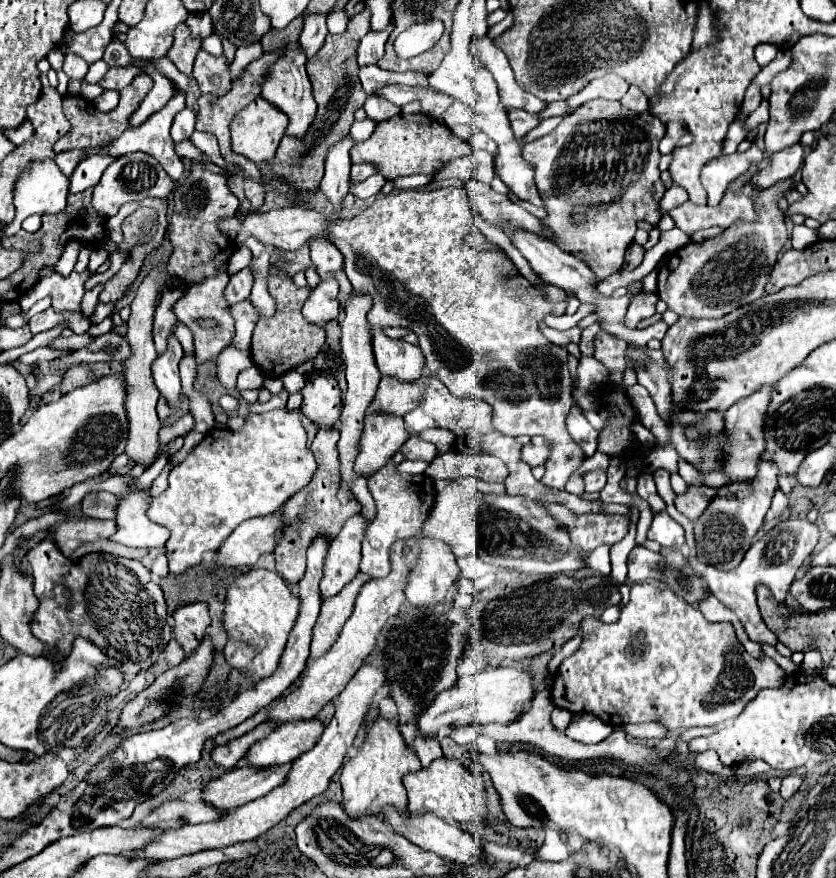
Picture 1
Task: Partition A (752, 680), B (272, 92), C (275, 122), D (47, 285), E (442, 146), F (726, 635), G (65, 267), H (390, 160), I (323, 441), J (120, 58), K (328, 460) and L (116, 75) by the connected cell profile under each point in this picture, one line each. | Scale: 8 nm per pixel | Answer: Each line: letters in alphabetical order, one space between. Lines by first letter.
A F
B
C
D
E H
G
I K
J
L

